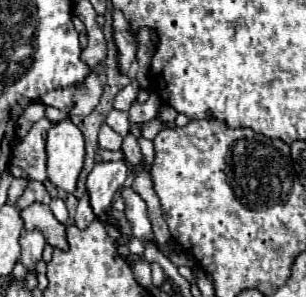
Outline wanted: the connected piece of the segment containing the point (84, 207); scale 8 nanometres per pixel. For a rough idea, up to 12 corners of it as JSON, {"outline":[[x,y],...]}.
{"outline":[[88,195],[78,203],[74,221],[76,227],[86,229],[96,217],[90,209]]}

